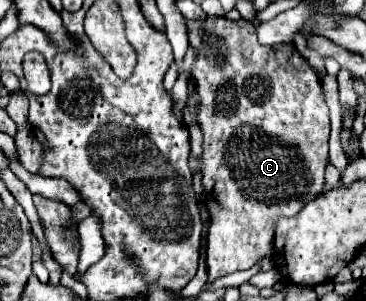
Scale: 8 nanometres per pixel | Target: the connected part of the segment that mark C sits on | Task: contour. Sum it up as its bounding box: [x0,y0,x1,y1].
[186,18,330,282]

